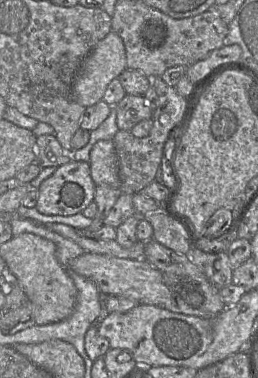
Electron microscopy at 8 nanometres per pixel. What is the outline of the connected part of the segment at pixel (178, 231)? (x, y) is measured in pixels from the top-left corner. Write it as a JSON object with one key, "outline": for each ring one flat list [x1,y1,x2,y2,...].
{"outline":[[163,209,145,215,153,226,153,239,165,247,181,254,187,254,191,249,189,233,174,219,169,217]]}

